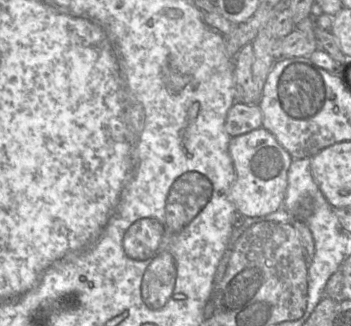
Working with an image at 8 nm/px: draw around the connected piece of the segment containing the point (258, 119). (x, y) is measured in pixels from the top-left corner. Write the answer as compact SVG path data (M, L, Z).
M234 103L228 110L225 130L230 137L243 135L262 127L262 112L258 104Z

